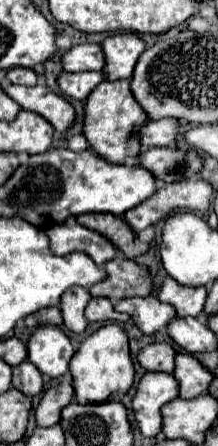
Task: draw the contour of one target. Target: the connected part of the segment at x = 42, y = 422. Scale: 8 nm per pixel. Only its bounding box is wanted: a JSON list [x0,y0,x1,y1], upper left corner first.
[34,383,74,427]

